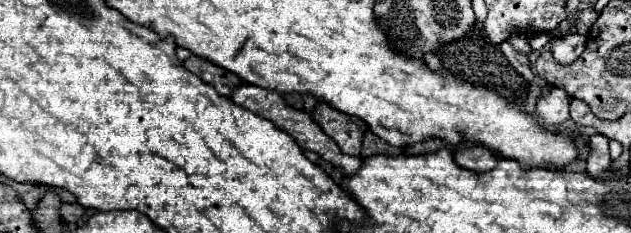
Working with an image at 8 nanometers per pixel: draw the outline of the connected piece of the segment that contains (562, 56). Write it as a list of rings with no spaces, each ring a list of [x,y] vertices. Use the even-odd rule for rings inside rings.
[[[568,33],[552,41],[552,55],[558,63],[574,63],[586,49],[586,37],[578,33]]]

